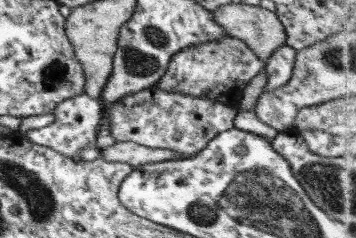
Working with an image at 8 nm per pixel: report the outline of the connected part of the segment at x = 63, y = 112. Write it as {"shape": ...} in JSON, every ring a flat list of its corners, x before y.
{"shape":[[85,93,64,99,52,111,54,115,53,123,39,129,23,131,22,135,31,141,31,143,50,147,67,157,78,158,80,151,86,147,97,147,97,136,103,122,104,107,105,104,100,99,92,98]]}

